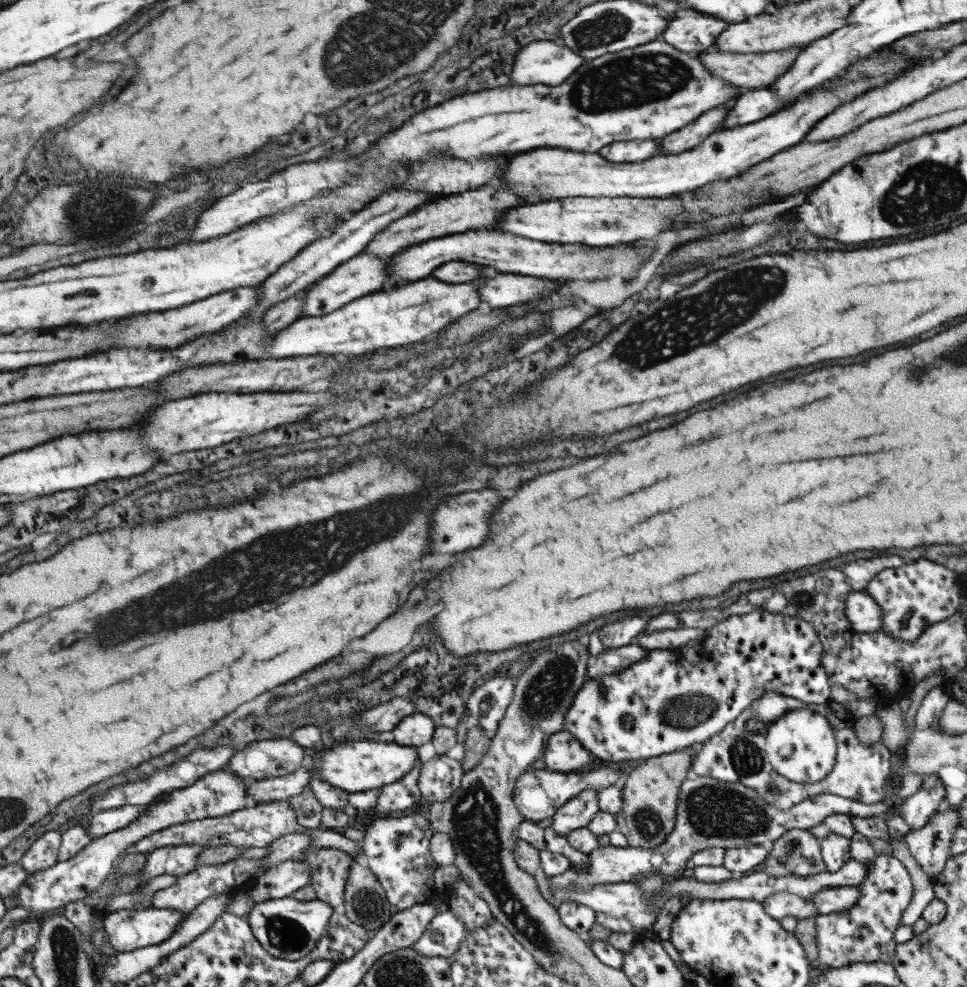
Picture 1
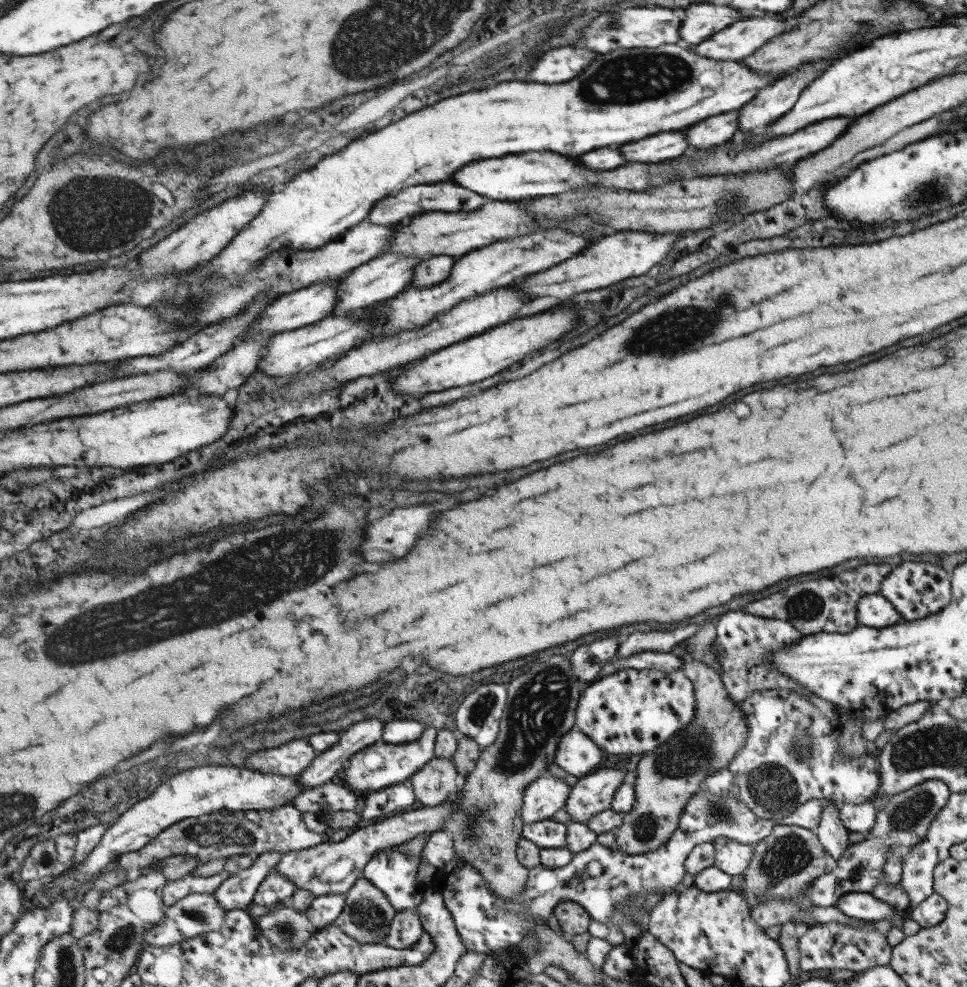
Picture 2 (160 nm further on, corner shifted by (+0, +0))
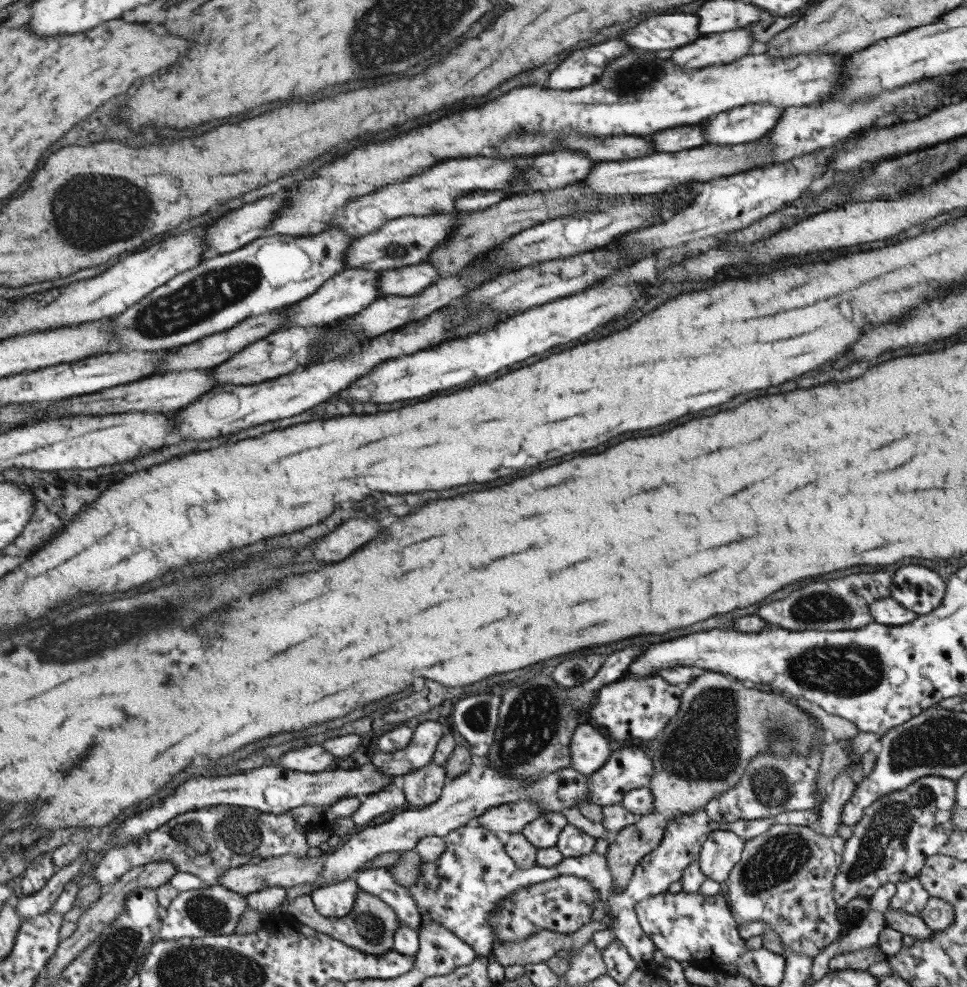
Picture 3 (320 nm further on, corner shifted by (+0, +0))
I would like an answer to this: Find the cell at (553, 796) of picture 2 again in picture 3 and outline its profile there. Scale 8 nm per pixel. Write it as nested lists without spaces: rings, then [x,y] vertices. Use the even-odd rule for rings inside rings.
[[[516,800],[514,803],[487,809],[483,814],[476,816],[472,823],[506,837],[519,833],[528,822],[536,819],[541,813],[543,812],[536,802]]]

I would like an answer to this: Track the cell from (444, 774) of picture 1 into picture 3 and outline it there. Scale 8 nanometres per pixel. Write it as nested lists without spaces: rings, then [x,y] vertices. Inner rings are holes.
[[[432,761],[416,769],[398,779],[398,785],[407,804],[406,808],[419,809],[435,803],[442,786],[449,781],[445,777],[444,767]]]

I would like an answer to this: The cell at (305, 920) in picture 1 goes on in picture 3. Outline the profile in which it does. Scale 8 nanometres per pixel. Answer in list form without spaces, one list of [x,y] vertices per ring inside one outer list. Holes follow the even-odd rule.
[[[353,878],[311,889],[310,898],[317,914],[329,919],[345,916],[353,906],[358,893]]]

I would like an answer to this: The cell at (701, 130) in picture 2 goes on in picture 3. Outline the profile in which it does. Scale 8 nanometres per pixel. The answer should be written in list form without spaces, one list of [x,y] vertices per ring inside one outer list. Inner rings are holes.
[[[697,124],[685,126],[685,128],[669,128],[663,132],[655,132],[655,134],[649,134],[649,140],[657,152],[687,150],[687,148],[693,148],[693,146],[705,142],[703,136],[699,134]]]

